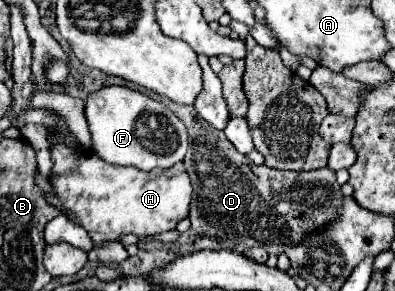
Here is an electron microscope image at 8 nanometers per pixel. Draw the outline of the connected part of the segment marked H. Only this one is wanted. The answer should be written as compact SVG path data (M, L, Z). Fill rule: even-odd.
M48 126L52 132L52 192L46 194L48 204L62 210L66 216L70 216L78 226L82 226L94 246L102 246L106 242L120 242L124 234L136 234L136 236L154 236L160 232L174 230L178 220L188 216L190 198L192 198L192 184L188 180L188 174L184 172L184 164L176 164L166 170L152 170L144 172L138 168L124 168L104 162L98 154L80 150L64 140L64 134L58 132L56 126Z

